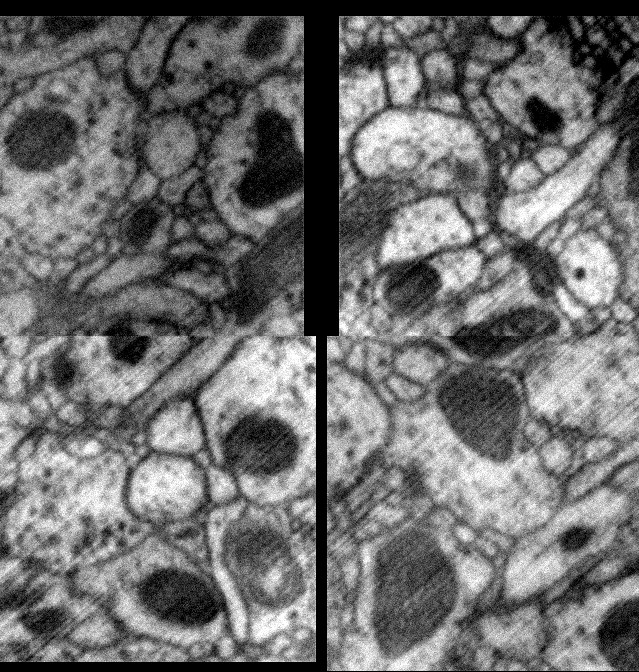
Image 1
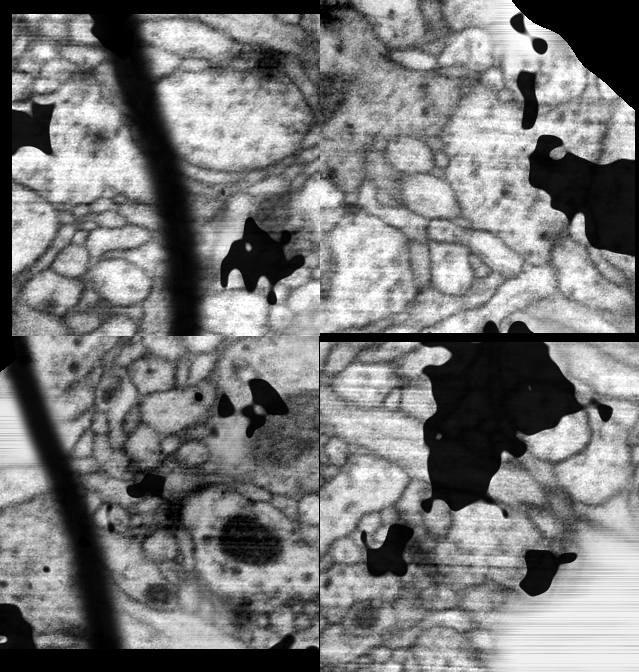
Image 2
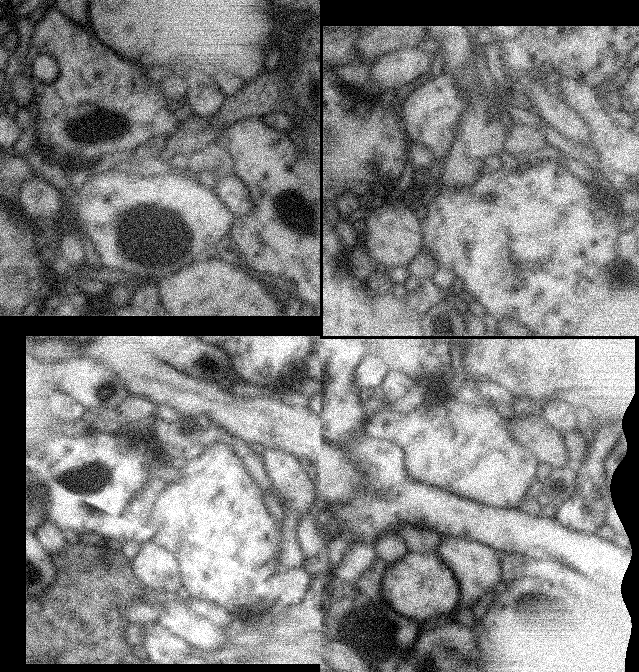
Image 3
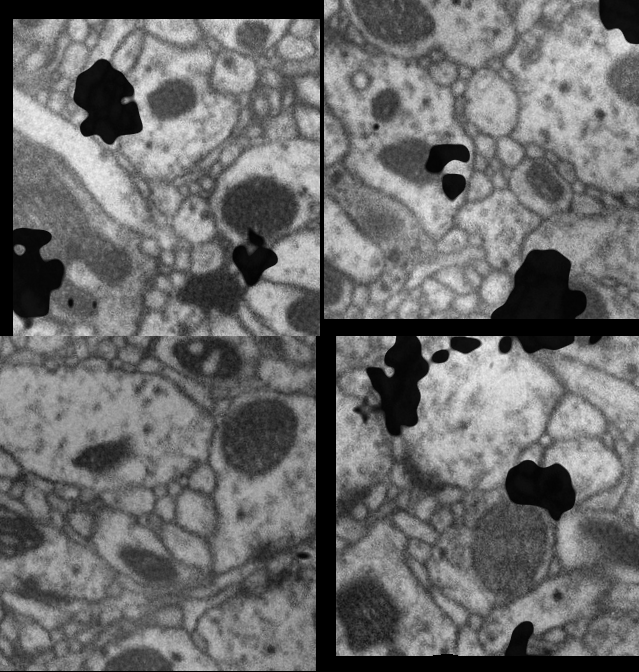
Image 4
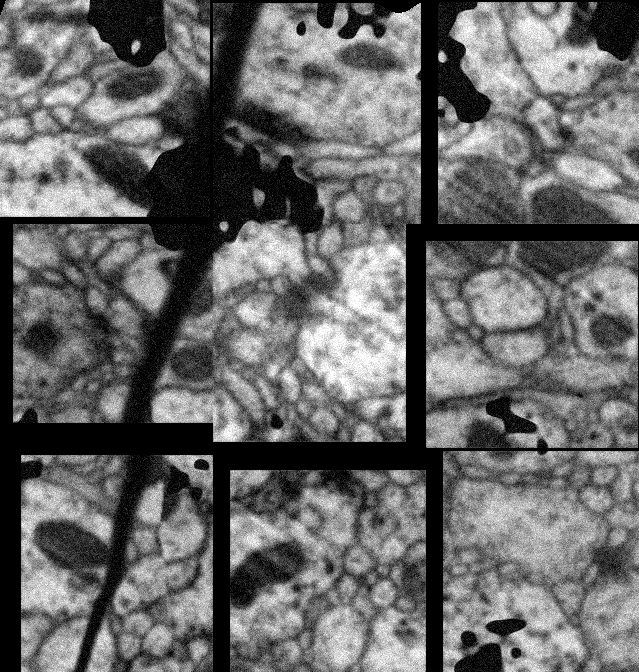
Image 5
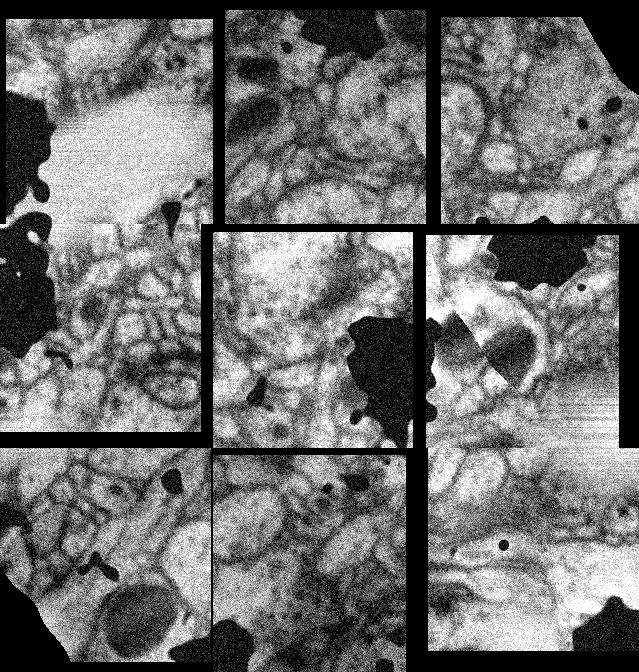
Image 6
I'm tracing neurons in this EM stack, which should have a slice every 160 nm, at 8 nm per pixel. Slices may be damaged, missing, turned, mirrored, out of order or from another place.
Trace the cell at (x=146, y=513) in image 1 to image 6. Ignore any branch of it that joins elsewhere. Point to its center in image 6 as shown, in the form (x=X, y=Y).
(x=244, y=523)

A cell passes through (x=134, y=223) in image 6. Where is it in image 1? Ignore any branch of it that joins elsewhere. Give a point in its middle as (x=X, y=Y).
(x=170, y=142)

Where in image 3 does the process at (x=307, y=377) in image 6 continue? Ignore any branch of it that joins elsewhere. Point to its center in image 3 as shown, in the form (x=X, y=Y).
(x=286, y=472)

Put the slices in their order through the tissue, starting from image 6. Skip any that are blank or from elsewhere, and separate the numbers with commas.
6, 2, 3, 5, 4, 1

